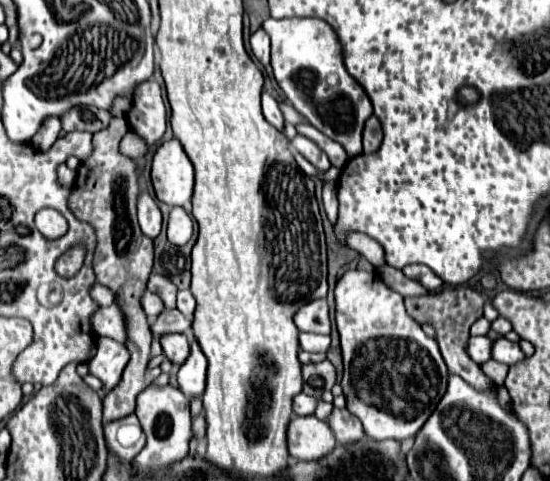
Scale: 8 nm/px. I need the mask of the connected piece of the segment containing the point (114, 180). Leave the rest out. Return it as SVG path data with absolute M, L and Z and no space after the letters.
M113 118L109 128L99 130L93 134L93 154L89 160L85 160L79 168L79 176L71 194L71 210L79 220L89 222L95 232L97 232L97 250L95 250L95 258L93 258L93 270L97 276L99 284L105 284L109 288L115 290L117 294L117 304L119 308L125 312L127 318L127 342L125 346L131 352L131 360L125 366L123 378L121 382L103 398L103 422L109 422L113 418L123 418L129 416L131 412L135 412L135 398L139 392L143 392L147 388L145 382L145 372L147 372L147 362L145 358L151 358L151 330L145 318L145 312L141 310L139 298L147 288L147 278L153 266L153 240L147 238L139 224L137 224L137 194L139 194L139 184L137 184L137 170L135 170L135 162L131 158L125 158L123 154L119 154L119 142L121 138L129 132L129 126L125 122L125 118Z

